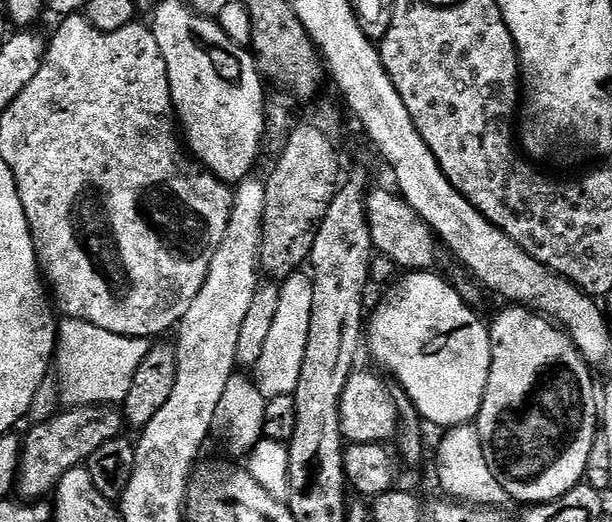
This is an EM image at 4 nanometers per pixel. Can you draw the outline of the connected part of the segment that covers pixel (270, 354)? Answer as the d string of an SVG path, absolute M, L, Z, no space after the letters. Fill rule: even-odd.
M294 271L282 280L278 288L278 301L275 319L260 359L254 366L253 382L258 391L268 399L271 397L292 396L298 383L304 348L310 321L312 301L312 281L303 271Z

